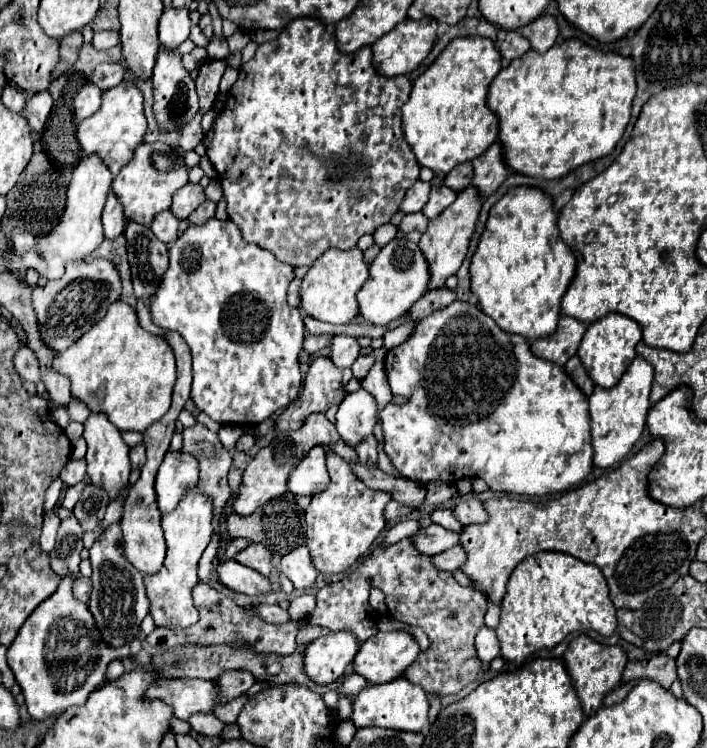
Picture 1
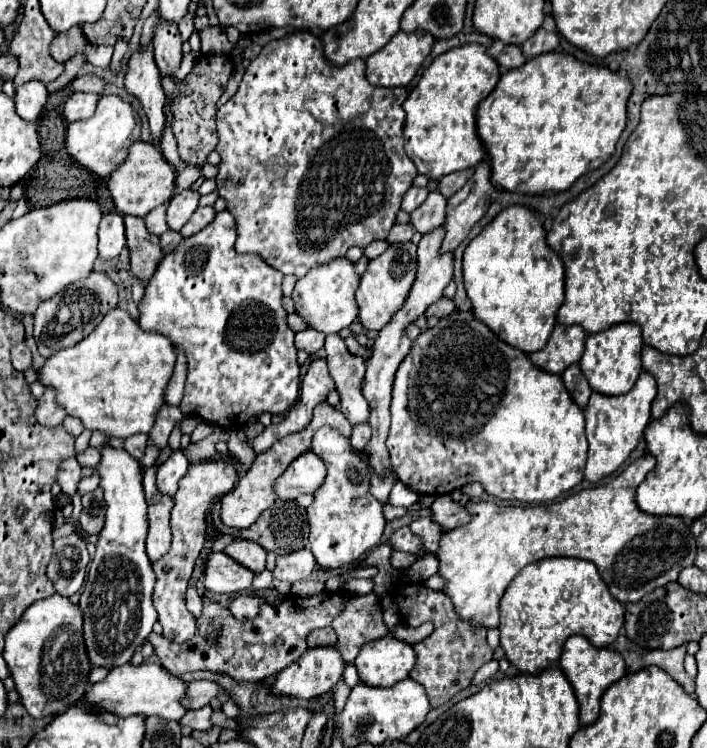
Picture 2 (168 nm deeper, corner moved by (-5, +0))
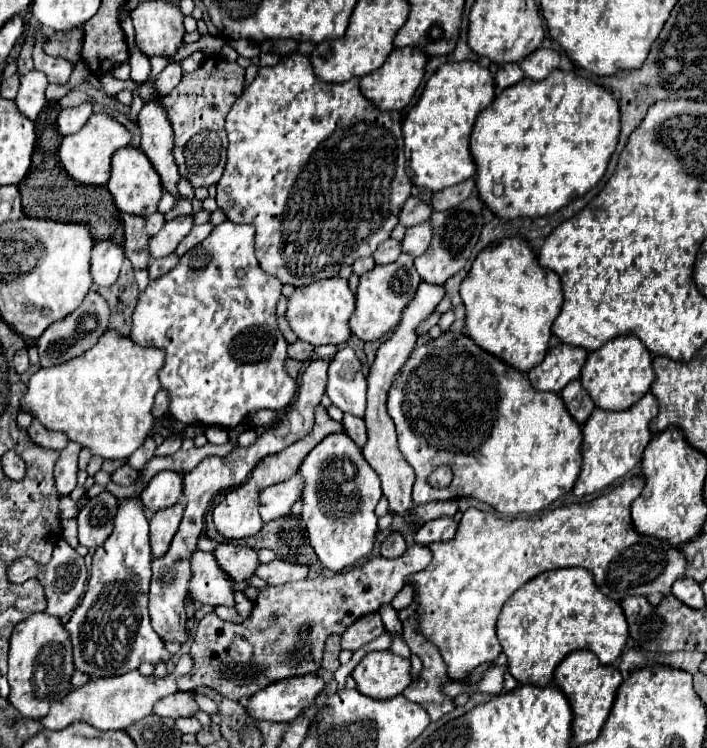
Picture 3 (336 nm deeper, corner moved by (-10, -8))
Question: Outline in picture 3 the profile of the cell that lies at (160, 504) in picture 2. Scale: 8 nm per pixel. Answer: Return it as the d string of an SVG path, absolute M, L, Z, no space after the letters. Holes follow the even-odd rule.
M177 503L172 507L159 510L153 514L149 526L151 526L151 550L153 558L161 558L171 544L171 538L175 536L179 522L183 517L185 506Z

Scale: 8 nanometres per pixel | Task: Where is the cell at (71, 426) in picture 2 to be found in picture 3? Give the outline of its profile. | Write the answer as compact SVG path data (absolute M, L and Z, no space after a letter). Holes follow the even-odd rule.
M69 441L69 444L61 450L61 456L55 464L55 486L59 494L71 494L71 490L77 484L77 456L81 452L81 446L77 442Z

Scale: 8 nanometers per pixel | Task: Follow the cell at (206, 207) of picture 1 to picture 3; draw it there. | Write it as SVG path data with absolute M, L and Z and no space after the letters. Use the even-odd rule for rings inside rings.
M207 222L207 224L199 224L199 226L193 226L193 230L179 242L179 246L177 246L177 256L183 256L187 250L191 250L193 246L197 246L199 242L203 242L209 234L211 234L211 230L213 230L213 224L211 222Z

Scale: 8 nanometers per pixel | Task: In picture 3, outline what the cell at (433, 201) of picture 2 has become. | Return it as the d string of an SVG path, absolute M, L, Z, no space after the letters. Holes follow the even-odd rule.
M429 220L407 228L407 234L403 238L403 252L409 252L413 256L423 254L429 248L431 238L433 238L433 226Z

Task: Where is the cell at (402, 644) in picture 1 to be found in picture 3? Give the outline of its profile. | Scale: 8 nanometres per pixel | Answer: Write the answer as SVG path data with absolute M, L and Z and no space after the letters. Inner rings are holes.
M391 650L369 652L361 658L351 676L361 694L379 700L393 698L411 684L411 662Z

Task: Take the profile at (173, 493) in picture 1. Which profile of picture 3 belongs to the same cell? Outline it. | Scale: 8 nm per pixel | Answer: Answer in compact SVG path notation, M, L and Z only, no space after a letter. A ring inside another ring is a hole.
M159 472L153 476L149 486L141 492L141 500L147 510L157 512L179 502L183 494L183 476L177 472Z

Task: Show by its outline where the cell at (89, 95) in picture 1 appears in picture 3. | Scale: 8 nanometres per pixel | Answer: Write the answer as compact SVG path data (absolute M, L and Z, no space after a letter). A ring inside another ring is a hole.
M83 102L81 106L73 106L73 108L65 108L59 112L59 118L57 118L57 126L59 126L59 132L63 136L67 134L75 134L77 130L81 130L89 116L93 114L93 104L91 102Z

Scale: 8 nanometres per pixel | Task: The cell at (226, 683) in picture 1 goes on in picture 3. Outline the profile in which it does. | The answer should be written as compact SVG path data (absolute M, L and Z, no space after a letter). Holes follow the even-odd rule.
M175 692L175 694L159 700L157 706L155 706L155 714L157 716L167 716L167 718L193 716L195 712L199 712L195 692Z

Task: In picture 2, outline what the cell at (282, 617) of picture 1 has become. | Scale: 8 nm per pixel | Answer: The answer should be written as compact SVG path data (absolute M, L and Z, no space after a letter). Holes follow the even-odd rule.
M236 594L236 598L228 604L228 610L234 614L238 620L252 620L256 618L260 610L260 596L250 596L250 594Z

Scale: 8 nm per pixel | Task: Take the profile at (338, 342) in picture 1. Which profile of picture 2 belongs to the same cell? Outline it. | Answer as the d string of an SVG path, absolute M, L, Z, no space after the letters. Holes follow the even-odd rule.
M328 334L324 348L328 354L328 370L340 396L342 414L350 420L350 424L366 422L370 416L370 406L360 390L364 378L364 358L348 352L344 340L338 334ZM356 368L360 370L358 374Z

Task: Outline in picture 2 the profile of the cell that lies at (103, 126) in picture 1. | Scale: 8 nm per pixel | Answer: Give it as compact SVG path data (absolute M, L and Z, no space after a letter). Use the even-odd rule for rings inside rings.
M102 96L96 106L96 112L90 118L68 124L64 148L68 156L80 166L106 178L124 162L128 146L136 140L140 140L140 116L134 114L132 106L120 100L118 96Z

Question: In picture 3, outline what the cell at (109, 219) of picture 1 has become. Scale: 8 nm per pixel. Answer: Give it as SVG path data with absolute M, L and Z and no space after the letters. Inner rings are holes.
M99 240L95 242L93 254L91 254L91 272L93 272L93 282L97 286L111 286L115 278L119 276L121 264L125 260L123 246L111 242L111 240Z

